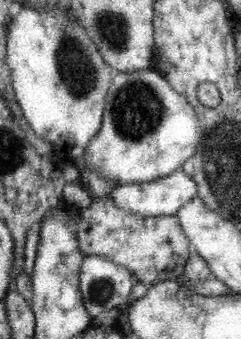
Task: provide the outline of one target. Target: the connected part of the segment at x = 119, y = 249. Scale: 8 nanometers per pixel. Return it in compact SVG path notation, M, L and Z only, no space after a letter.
M111 198L94 200L83 210L83 217L77 223L77 243L83 256L107 256L129 269L136 281L146 287L168 280L178 281L192 249L177 215L139 218L119 208Z

